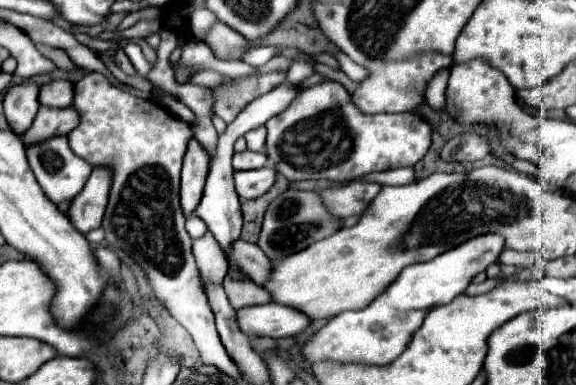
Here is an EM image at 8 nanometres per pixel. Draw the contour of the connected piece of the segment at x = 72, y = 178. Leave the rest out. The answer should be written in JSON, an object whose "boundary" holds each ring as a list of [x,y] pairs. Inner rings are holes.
{"boundary":[[[59,135],[59,137],[49,137],[45,141],[39,141],[39,143],[33,143],[29,147],[25,147],[25,153],[27,153],[27,161],[35,173],[35,179],[37,183],[41,185],[43,193],[53,201],[53,203],[61,203],[63,199],[73,199],[81,189],[83,185],[87,183],[93,167],[81,159],[79,155],[75,155],[69,147],[69,141],[67,137]]]}

